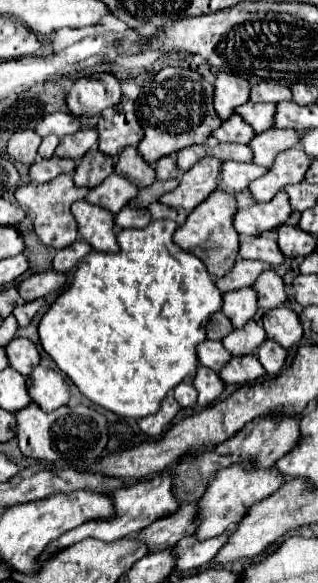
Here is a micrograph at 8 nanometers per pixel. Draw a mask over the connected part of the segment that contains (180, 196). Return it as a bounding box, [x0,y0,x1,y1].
[161,158,221,210]

